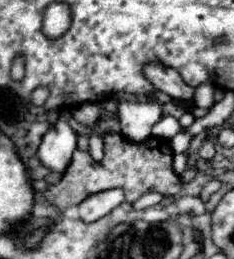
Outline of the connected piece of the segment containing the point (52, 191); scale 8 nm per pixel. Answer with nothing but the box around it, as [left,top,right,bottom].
[43,134,183,212]

